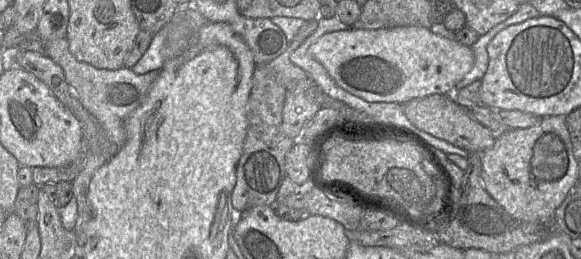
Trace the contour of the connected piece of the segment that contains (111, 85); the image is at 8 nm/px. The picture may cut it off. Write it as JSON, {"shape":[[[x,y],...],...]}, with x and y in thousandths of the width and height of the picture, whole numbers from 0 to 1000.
{"shape":[[[114,143],[76,166],[79,216],[108,266],[115,320],[127,340],[143,409],[169,463],[186,537],[208,568],[217,544],[213,467],[246,398],[274,274],[234,286],[215,259],[203,270],[169,266],[134,236],[119,197]]]}

